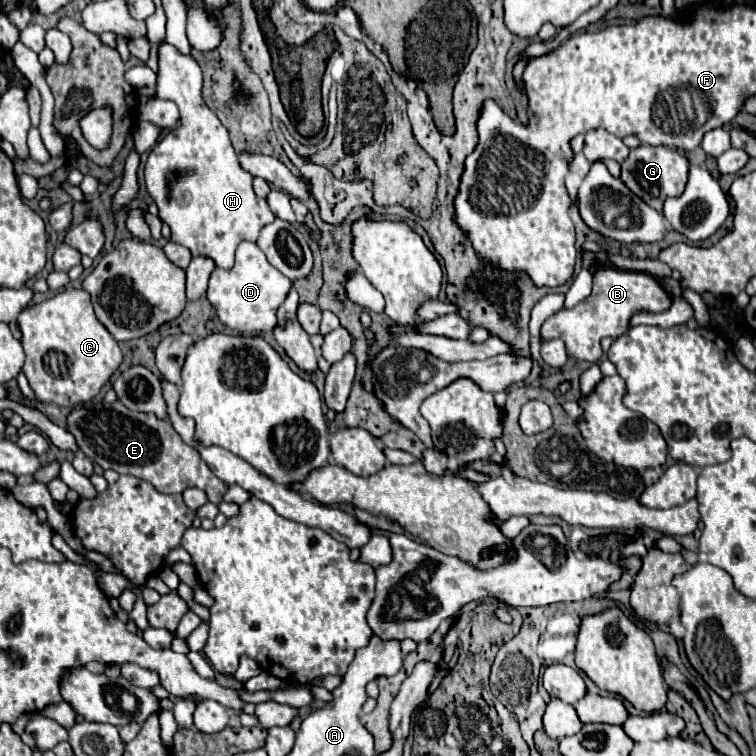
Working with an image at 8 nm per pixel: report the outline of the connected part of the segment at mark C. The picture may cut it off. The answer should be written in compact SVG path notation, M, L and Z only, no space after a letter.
M63 290L41 304L27 306L17 322L23 332L23 372L39 402L53 402L65 408L89 402L109 382L123 360L117 340L95 318L91 298L85 290Z

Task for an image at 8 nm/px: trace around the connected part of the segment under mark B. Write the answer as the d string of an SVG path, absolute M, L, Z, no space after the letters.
M601 266L593 274L593 292L587 300L579 302L571 310L559 310L557 314L549 316L541 330L541 342L561 338L567 346L567 354L573 356L575 360L583 362L597 362L603 354L601 350L601 338L605 336L621 336L627 332L629 318L635 312L663 312L671 306L671 298L667 292L661 288L661 284L645 272L627 272L627 270L617 270L611 266Z

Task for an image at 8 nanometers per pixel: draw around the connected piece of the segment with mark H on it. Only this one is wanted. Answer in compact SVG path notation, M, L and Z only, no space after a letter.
M161 40L157 46L157 66L159 66L157 96L173 100L179 106L181 120L149 152L149 158L145 164L147 190L159 208L159 218L171 226L171 240L173 242L187 246L193 256L203 254L203 256L213 258L219 268L231 268L237 244L243 240L255 242L261 228L271 224L275 220L275 216L269 210L267 202L259 200L255 196L253 176L241 168L239 158L229 142L227 130L223 128L223 124L219 122L215 112L211 112L203 104L203 98L201 98L203 76L201 76L199 64L193 58L181 54L173 44L167 44L165 40Z

